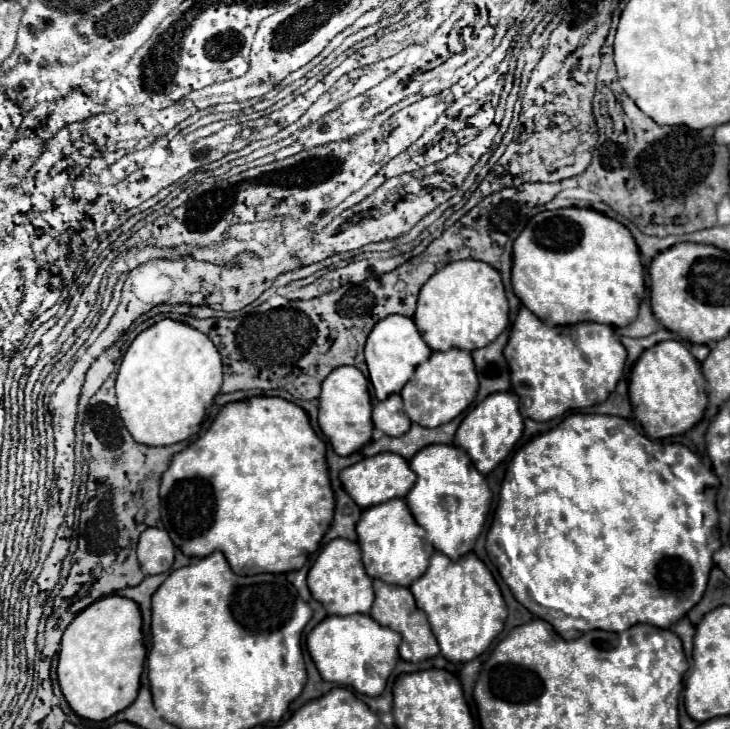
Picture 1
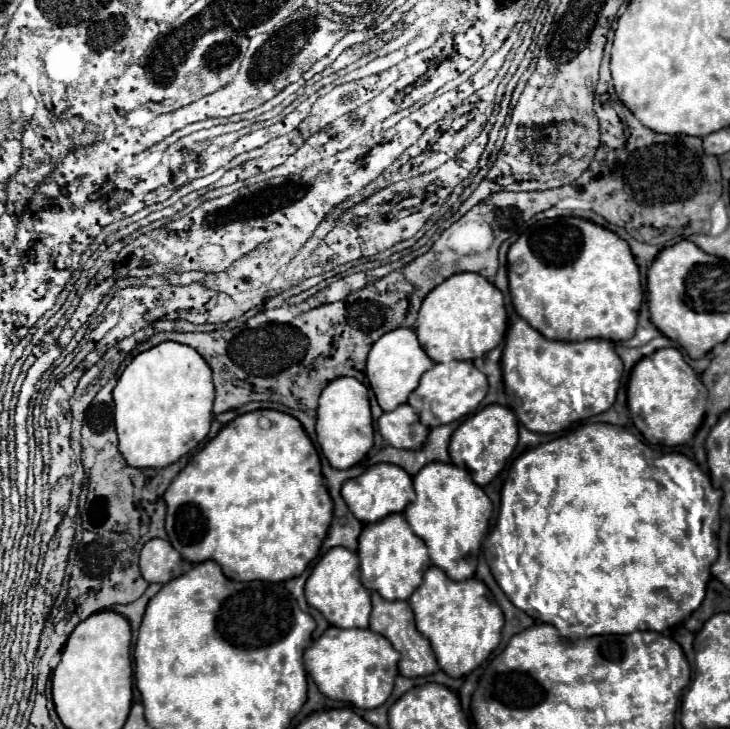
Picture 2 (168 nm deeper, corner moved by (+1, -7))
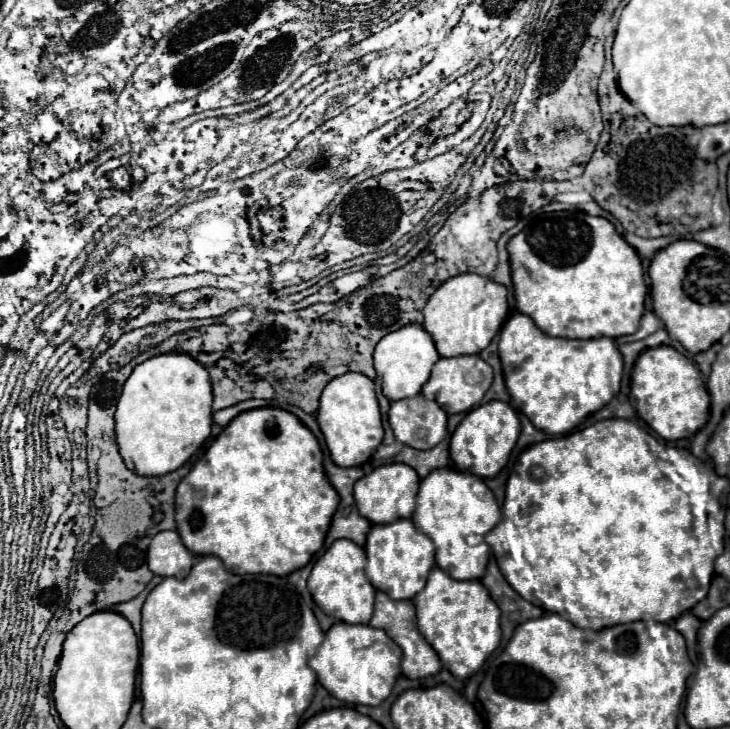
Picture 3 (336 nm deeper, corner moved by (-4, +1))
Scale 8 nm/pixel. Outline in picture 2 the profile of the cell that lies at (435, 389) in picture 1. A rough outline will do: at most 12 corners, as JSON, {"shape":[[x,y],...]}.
{"shape":[[472,361],[436,363],[408,405],[426,427],[458,421],[486,397]]}

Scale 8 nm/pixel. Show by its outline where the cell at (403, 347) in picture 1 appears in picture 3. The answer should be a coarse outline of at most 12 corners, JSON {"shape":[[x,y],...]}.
{"shape":[[421,325],[375,347],[383,395],[419,395],[437,359]]}

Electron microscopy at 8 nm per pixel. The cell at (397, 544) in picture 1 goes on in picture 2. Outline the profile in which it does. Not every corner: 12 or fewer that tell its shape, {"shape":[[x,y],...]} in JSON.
{"shape":[[402,513],[364,525],[360,575],[408,599],[430,557]]}

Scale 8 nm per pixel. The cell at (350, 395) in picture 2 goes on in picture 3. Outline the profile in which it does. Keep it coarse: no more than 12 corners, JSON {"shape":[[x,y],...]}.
{"shape":[[331,379],[317,423],[335,465],[363,465],[383,441],[373,381]]}

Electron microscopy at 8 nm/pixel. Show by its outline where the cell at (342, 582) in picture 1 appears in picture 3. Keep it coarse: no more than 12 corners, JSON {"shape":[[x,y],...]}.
{"shape":[[337,539],[313,565],[309,591],[343,623],[369,623],[375,589],[365,551]]}

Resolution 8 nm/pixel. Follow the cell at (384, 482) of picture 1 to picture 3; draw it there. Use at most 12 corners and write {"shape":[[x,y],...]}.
{"shape":[[383,465],[357,481],[355,503],[371,523],[409,519],[419,475]]}

